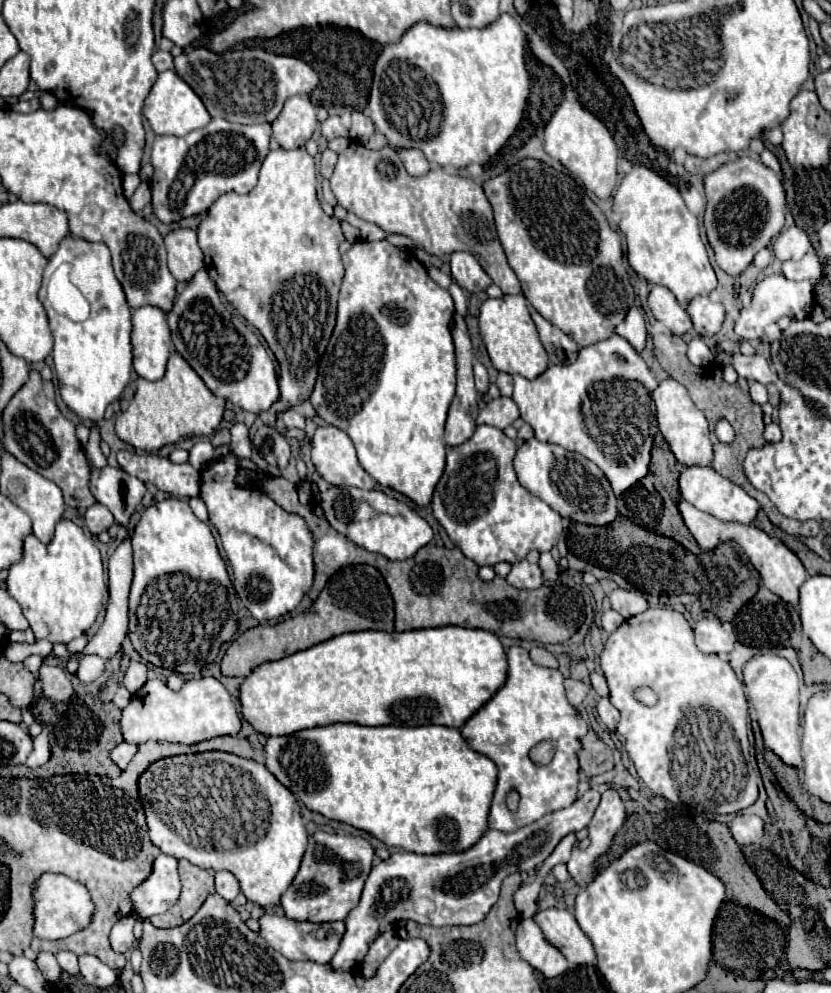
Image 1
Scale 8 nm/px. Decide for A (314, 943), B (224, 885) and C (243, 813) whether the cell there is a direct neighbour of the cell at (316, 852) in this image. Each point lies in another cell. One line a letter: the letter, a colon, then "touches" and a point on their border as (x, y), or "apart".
A: touches (312, 921)
B: apart
C: touches (297, 871)

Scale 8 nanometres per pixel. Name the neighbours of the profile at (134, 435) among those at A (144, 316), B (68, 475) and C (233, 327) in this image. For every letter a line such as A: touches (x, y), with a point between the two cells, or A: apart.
A: touches (164, 372)
B: apart
C: touches (199, 375)

